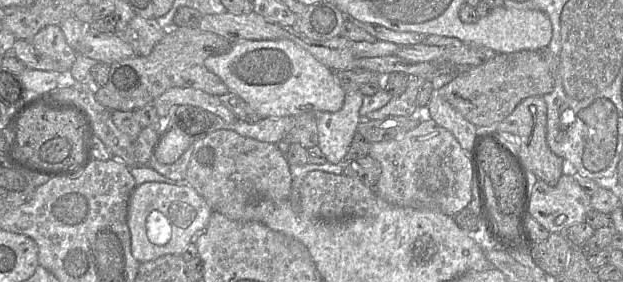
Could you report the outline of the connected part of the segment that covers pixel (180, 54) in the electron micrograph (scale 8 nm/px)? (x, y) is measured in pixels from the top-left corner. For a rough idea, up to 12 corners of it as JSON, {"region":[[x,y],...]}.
{"region":[[170,28],[148,56],[110,64],[95,99],[110,111],[152,105],[174,87],[214,96],[206,68],[226,38]]}

